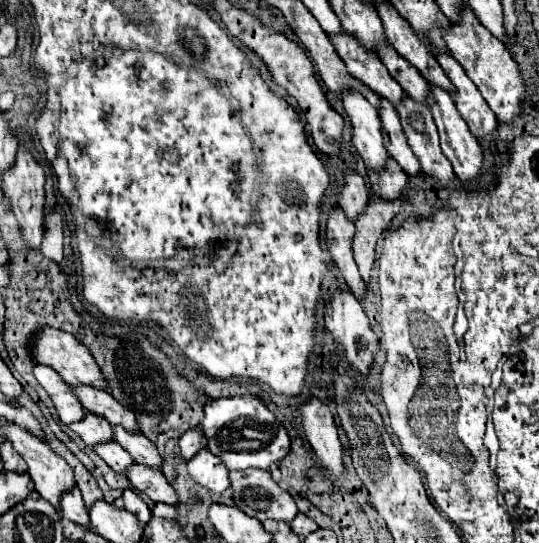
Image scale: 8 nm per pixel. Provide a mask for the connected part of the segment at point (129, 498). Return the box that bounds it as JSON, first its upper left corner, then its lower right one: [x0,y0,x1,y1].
[122,490,152,524]

